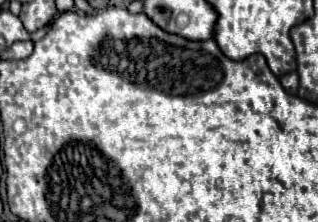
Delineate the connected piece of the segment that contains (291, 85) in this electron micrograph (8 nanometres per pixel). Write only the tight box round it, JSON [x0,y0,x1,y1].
[280,73,298,95]

